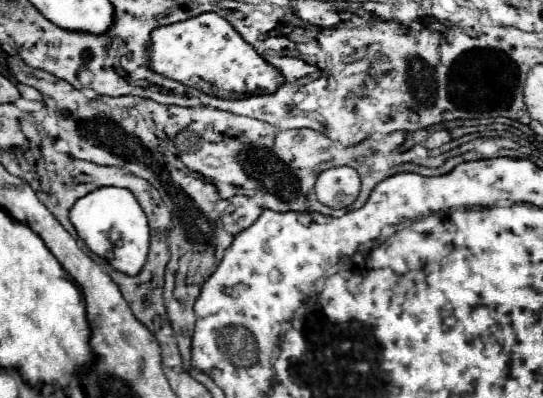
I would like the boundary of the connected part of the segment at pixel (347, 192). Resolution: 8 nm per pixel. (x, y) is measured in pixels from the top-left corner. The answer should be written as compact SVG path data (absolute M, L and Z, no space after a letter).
M333 167L319 175L315 183L317 199L331 209L347 209L359 195L361 179L351 167Z

